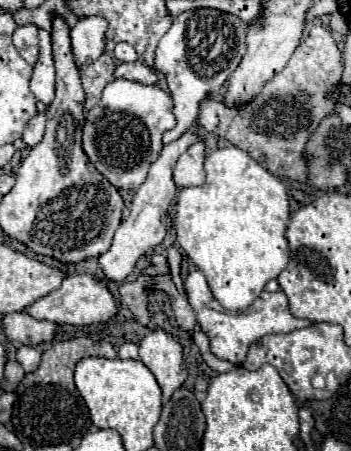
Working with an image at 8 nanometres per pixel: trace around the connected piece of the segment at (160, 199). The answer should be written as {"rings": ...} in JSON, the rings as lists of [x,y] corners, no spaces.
{"rings":[[[192,124],[190,130],[184,132],[184,136],[180,136],[176,142],[170,142],[170,144],[166,144],[162,148],[160,158],[148,170],[148,178],[134,192],[134,198],[132,198],[132,204],[130,204],[130,214],[118,226],[110,250],[98,258],[106,278],[116,280],[116,282],[124,280],[132,272],[132,268],[136,266],[138,258],[144,256],[148,250],[152,250],[154,246],[158,246],[164,240],[164,236],[166,236],[166,232],[170,228],[170,212],[168,210],[170,210],[170,206],[174,202],[174,196],[176,196],[176,184],[172,180],[172,168],[174,168],[178,156],[184,154],[188,150],[188,146],[192,146],[192,144],[196,144],[200,140],[202,138],[198,134],[198,126]]]}

